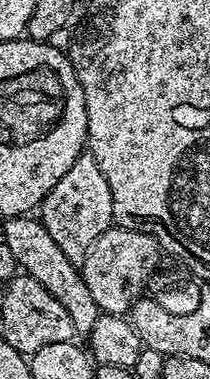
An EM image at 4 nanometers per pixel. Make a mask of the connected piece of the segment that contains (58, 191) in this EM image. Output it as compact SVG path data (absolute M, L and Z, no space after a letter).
M82 154L71 170L55 182L39 206L39 219L47 234L55 238L59 250L63 250L63 254L79 266L85 260L87 250L91 250L95 238L114 223L111 186L107 186L107 178L103 178L103 170L99 170L94 156Z

